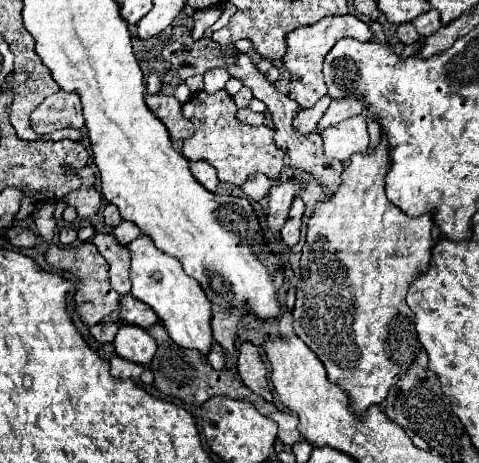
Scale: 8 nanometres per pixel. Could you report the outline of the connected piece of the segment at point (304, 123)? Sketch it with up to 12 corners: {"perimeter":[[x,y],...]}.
{"perimeter":[[324,96],[316,106],[296,114],[302,136],[316,132],[316,126],[330,106]]}

